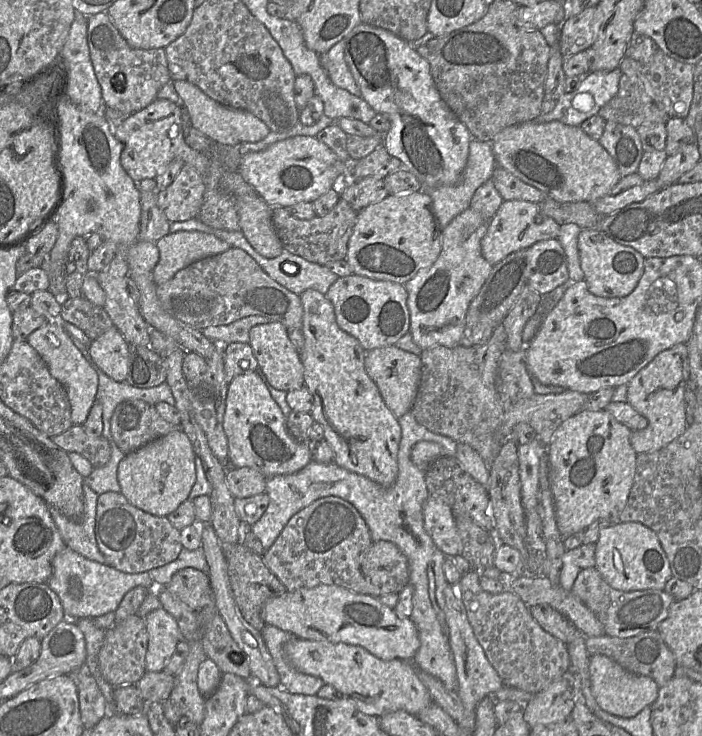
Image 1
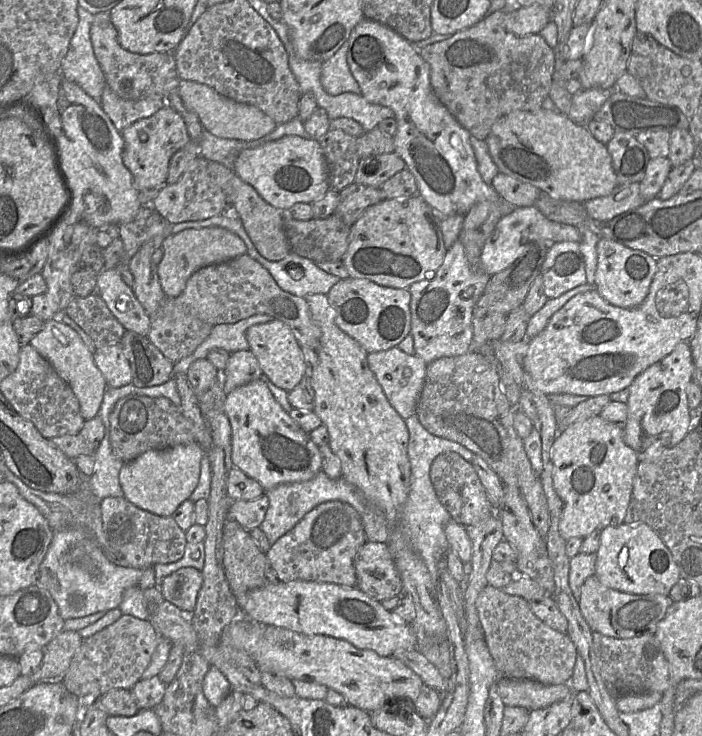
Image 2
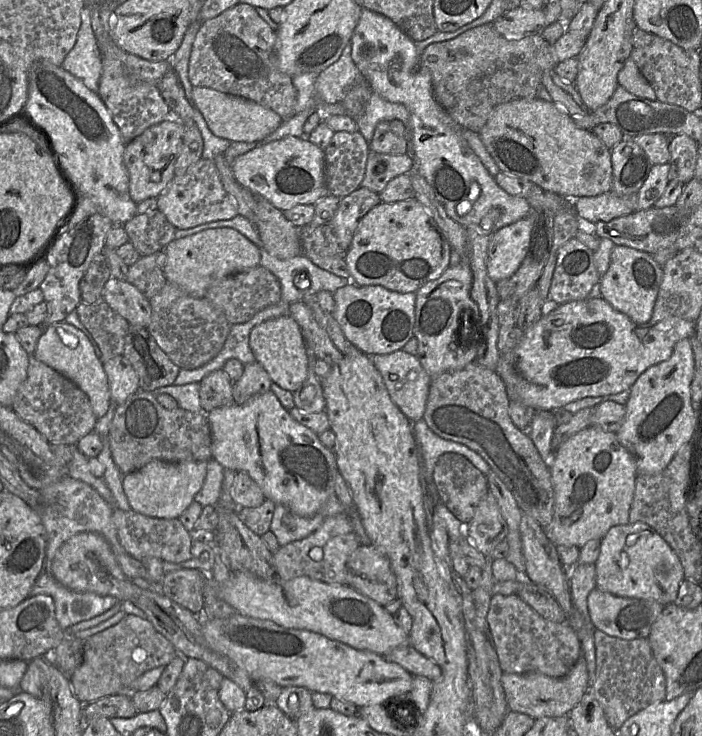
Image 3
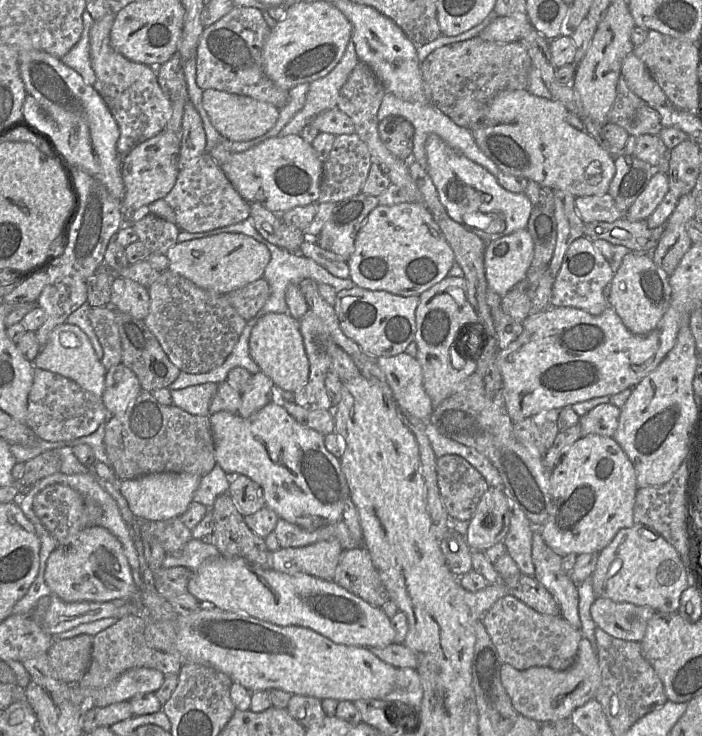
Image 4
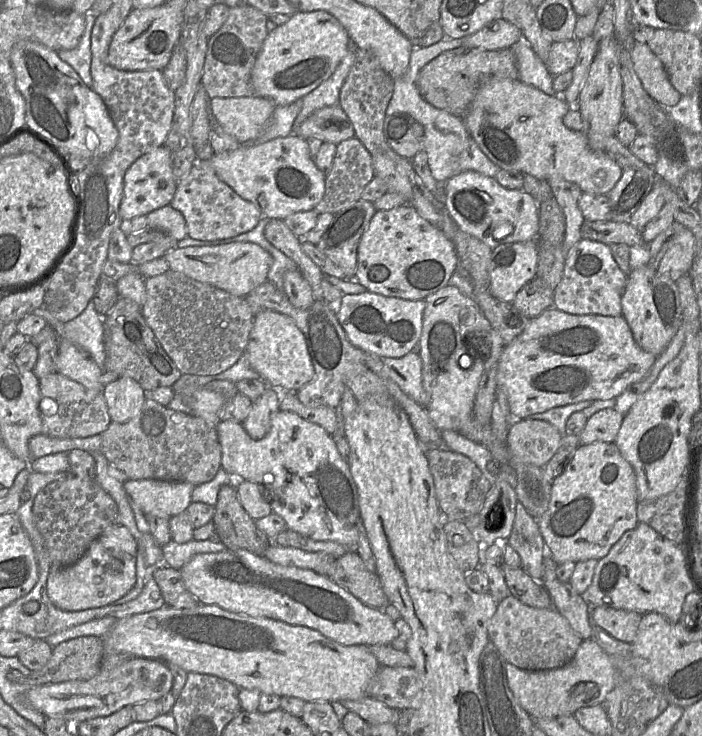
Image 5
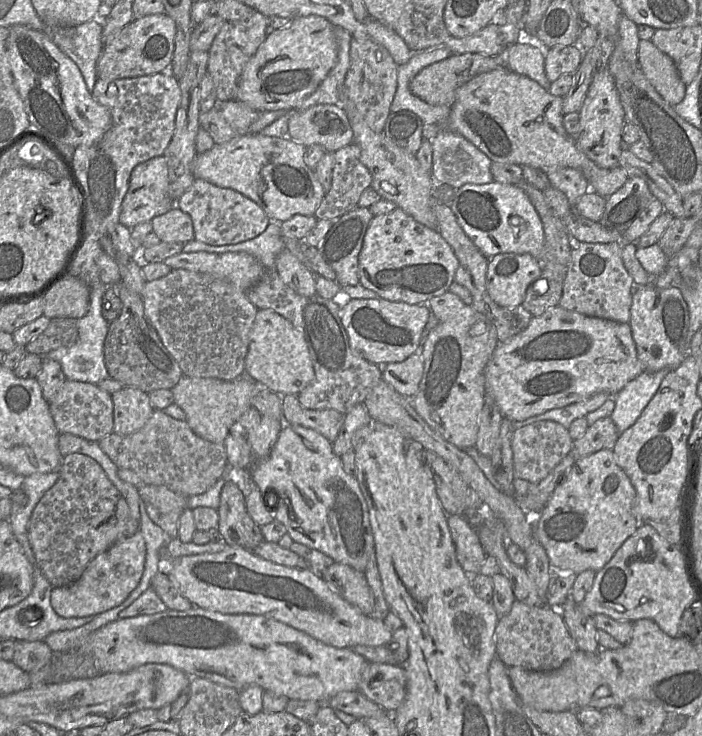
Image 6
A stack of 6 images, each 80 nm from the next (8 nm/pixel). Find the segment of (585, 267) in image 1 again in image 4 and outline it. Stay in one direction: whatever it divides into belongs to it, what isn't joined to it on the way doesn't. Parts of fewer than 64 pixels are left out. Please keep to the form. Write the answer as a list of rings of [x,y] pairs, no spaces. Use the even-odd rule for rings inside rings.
[[[635,252],[624,256],[609,285],[608,301],[625,326],[634,334],[652,331],[671,304],[671,287],[666,272],[651,257]]]

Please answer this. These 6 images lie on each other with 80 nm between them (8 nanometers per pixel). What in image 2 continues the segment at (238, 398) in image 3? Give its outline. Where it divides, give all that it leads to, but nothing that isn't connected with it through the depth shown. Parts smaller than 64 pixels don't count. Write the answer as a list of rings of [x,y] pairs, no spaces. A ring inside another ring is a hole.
[[[251,350],[231,353],[224,374],[224,390],[227,395],[242,385],[262,379],[263,376],[259,362]]]

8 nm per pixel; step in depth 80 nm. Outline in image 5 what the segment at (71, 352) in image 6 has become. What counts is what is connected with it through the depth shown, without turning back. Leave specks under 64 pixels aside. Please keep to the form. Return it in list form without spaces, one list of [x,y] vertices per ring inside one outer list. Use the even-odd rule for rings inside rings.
[[[92,300],[80,315],[64,324],[61,339],[66,339],[86,351],[102,373],[106,371],[104,319],[96,311]]]

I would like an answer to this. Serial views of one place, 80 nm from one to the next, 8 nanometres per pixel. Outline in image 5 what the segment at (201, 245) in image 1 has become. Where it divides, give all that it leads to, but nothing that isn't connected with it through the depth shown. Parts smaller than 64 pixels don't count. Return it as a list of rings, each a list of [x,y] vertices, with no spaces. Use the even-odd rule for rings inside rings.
[[[231,242],[218,245],[177,247],[163,256],[170,270],[181,272],[202,283],[210,284],[232,295],[245,297],[267,281],[272,256],[258,244]]]

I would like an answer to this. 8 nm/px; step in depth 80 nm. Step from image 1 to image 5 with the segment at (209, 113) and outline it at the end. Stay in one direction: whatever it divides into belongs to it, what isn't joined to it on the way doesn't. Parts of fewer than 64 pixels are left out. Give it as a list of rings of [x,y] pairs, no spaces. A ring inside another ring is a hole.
[[[261,96],[209,99],[215,121],[239,143],[256,139],[265,131],[275,106],[270,99]]]

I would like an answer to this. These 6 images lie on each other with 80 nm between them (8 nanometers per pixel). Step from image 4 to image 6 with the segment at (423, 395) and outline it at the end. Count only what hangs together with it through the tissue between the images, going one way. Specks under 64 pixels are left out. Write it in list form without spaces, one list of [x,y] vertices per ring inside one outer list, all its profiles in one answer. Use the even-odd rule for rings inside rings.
[[[419,345],[418,351],[406,360],[385,364],[381,368],[382,378],[395,391],[405,397],[415,396],[424,371],[421,345]]]

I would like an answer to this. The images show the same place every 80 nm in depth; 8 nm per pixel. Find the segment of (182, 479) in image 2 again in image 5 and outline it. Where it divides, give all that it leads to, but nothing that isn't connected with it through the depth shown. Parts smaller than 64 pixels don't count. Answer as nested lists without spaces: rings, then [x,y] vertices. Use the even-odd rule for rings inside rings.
[[[153,479],[127,480],[123,487],[145,515],[173,517],[184,512],[191,504],[195,486],[188,482]]]

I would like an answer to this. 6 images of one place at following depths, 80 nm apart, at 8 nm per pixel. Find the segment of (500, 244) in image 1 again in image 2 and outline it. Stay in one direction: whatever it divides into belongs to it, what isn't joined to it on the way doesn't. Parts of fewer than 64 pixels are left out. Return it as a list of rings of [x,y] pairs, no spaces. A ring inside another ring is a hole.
[[[533,205],[516,207],[509,214],[503,216],[495,229],[486,240],[481,252],[481,265],[484,271],[492,276],[510,266],[523,252],[525,246],[534,243],[553,245],[557,242],[582,240],[582,232],[575,226],[550,221]]]

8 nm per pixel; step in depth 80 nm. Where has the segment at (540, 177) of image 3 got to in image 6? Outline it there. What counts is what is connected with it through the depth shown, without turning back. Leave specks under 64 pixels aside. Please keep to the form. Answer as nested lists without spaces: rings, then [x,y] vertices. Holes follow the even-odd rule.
[[[507,67],[498,68],[480,74],[460,87],[445,127],[469,140],[493,162],[528,165],[546,173],[549,169],[560,167],[577,169],[585,176],[592,191],[607,198],[626,183],[628,175],[620,167],[614,169],[598,167],[578,149],[575,138],[570,136],[563,127],[562,105],[563,97],[550,94],[537,82],[514,73]]]

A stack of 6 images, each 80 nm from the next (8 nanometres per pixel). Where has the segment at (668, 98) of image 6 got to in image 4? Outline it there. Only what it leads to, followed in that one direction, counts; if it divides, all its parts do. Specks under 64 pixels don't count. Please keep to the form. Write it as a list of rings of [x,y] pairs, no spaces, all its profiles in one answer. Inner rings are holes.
[[[633,52],[624,59],[621,75],[625,78],[630,90],[649,104],[669,104],[666,94],[653,79],[645,63]]]

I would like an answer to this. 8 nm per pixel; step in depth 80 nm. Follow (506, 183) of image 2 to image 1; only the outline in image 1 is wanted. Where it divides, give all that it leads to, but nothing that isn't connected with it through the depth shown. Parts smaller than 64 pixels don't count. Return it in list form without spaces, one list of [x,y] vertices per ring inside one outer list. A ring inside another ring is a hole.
[[[496,167],[492,181],[498,193],[505,200],[524,200],[539,203],[547,196],[537,188],[526,184],[509,171]]]

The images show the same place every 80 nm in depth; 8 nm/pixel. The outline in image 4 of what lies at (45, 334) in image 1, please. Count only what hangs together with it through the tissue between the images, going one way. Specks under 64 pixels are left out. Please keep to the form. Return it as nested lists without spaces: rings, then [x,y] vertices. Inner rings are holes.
[[[67,323],[56,326],[34,359],[33,366],[66,377],[94,396],[102,398],[106,369],[97,358],[88,337],[77,326]]]

